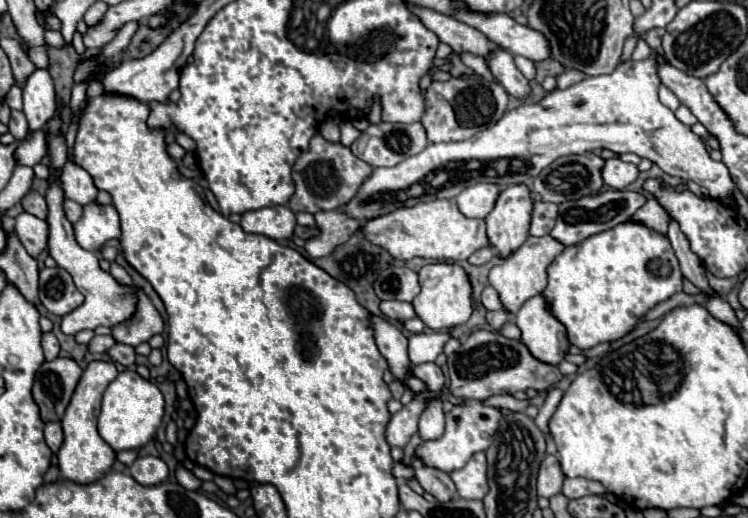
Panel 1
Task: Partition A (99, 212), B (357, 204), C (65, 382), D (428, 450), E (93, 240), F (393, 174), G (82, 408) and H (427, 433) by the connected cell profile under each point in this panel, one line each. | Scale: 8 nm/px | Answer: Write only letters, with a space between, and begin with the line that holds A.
A E
B F
C
D
G
H

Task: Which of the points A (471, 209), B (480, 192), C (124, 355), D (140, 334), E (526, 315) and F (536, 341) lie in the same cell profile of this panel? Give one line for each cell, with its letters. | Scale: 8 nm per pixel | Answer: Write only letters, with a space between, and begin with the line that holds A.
A B
C
D
E F

